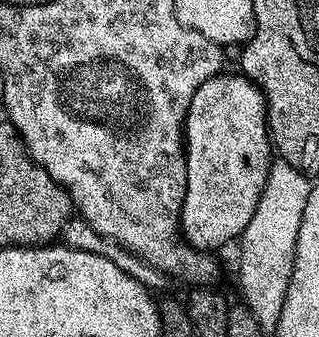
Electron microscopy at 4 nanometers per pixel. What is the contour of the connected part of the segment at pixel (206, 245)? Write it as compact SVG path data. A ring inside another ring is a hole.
M222 71L207 79L185 116L185 194L181 208L181 235L194 249L217 251L228 241L236 242L251 223L263 195L271 164L271 138L265 116L265 94L240 72Z

